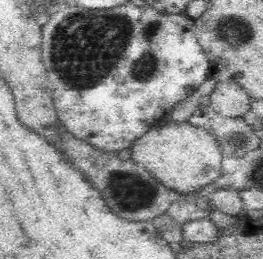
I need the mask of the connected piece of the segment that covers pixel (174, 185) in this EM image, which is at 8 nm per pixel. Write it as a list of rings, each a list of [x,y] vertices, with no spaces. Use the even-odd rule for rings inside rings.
[[[189,122],[168,123],[144,133],[130,147],[131,159],[153,175],[168,190],[185,197],[197,195],[205,186],[221,177],[223,153],[214,134],[205,128],[195,127]]]

